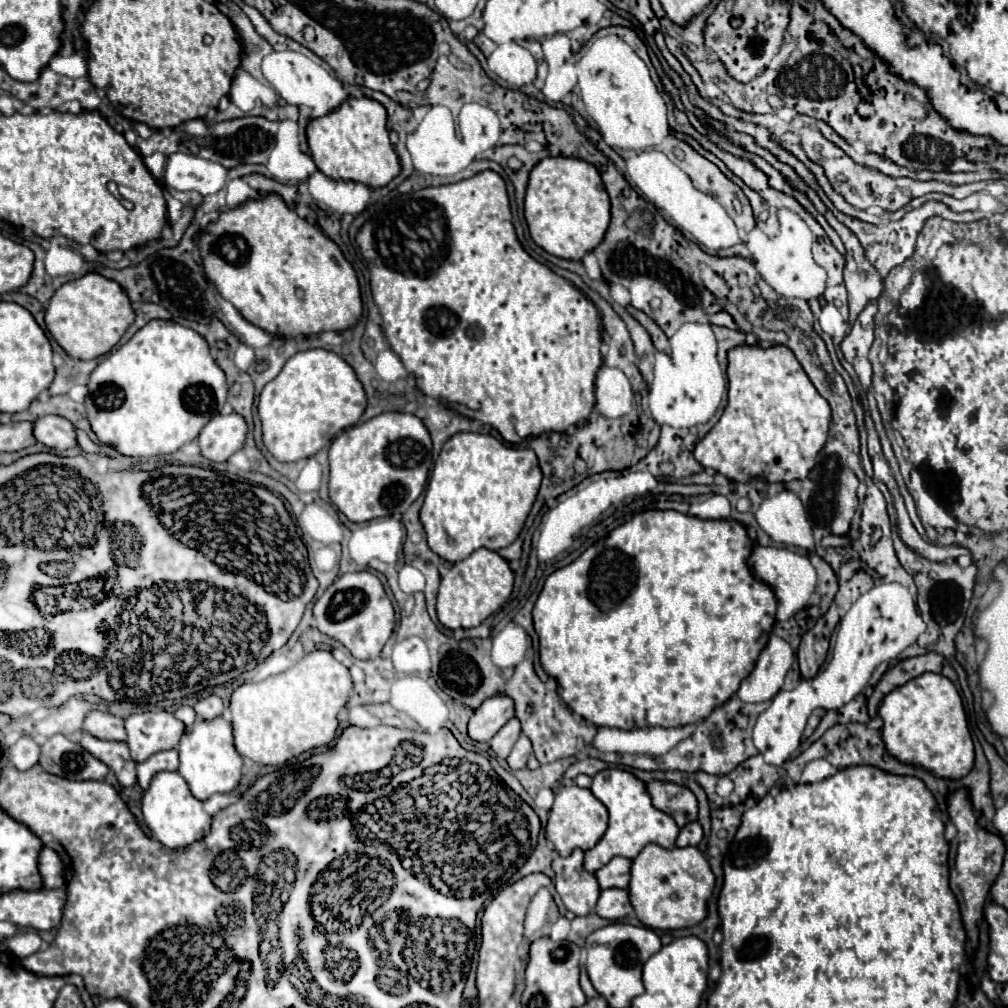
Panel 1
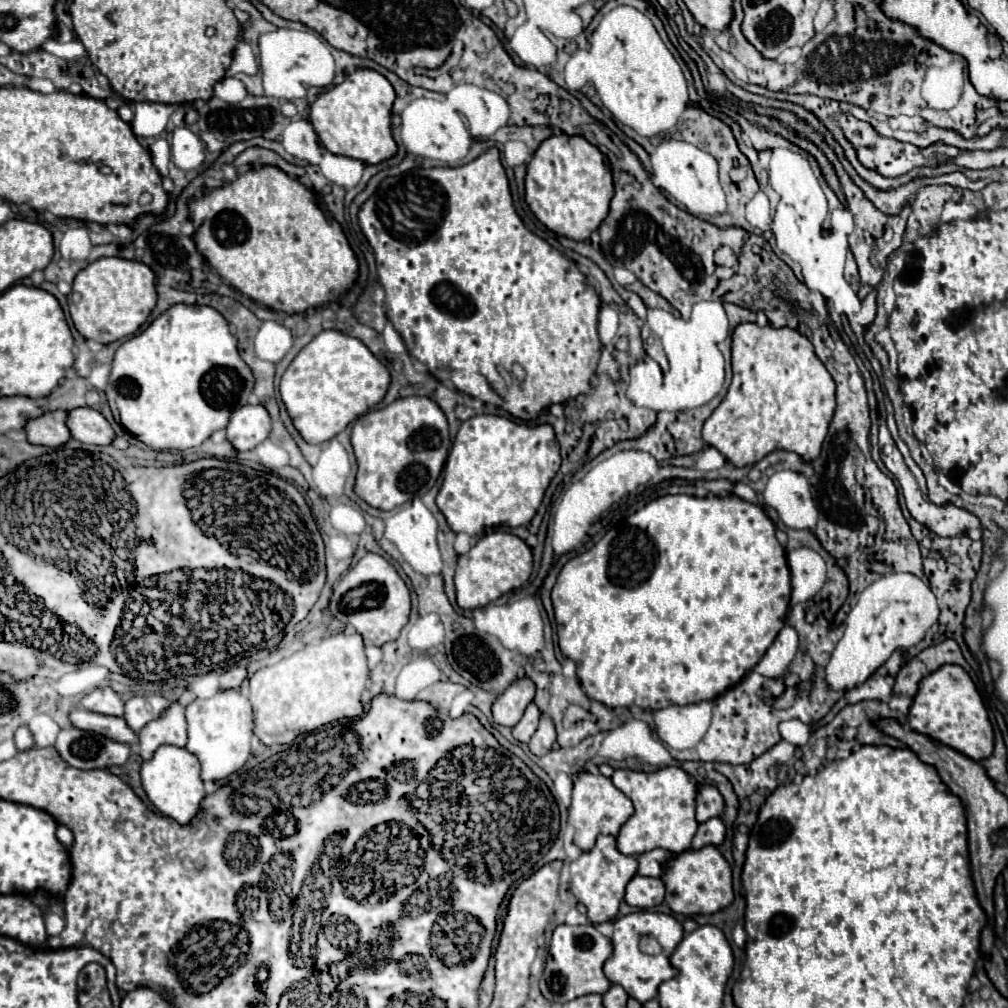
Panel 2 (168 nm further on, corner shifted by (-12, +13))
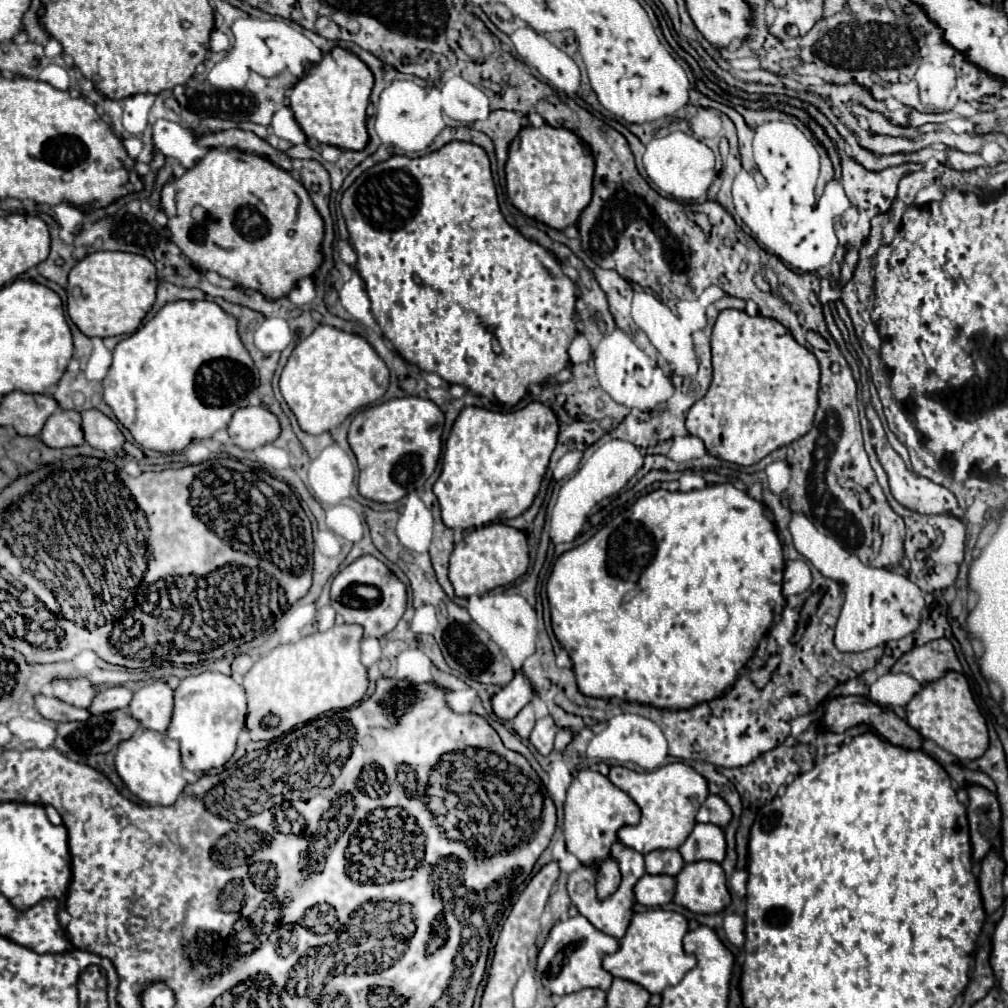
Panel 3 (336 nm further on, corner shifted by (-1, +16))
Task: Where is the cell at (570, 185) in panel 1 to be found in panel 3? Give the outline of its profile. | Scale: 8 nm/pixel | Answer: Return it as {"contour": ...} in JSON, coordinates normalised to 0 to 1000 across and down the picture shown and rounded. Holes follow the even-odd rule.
{"contour":[[[539,123],[537,127],[529,127],[529,125],[519,127],[505,145],[505,157],[503,157],[501,171],[503,171],[503,194],[509,200],[509,204],[515,206],[521,214],[531,216],[533,220],[539,220],[551,228],[561,228],[563,224],[572,222],[574,212],[586,200],[590,157],[586,149],[582,147],[582,143],[578,143],[563,127],[549,127],[545,123]]]}

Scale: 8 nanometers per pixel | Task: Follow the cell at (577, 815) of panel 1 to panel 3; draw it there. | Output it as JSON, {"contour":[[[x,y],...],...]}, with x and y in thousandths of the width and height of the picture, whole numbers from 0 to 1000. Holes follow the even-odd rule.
{"contour":[[[576,764],[564,784],[561,794],[561,815],[559,815],[559,827],[563,835],[563,843],[570,847],[576,857],[594,857],[592,865],[592,887],[594,891],[602,891],[608,887],[616,875],[616,865],[612,861],[612,855],[604,851],[604,839],[612,835],[612,823],[620,817],[632,817],[634,815],[634,802],[630,796],[612,780],[604,776],[602,770],[590,766],[590,764]]]}

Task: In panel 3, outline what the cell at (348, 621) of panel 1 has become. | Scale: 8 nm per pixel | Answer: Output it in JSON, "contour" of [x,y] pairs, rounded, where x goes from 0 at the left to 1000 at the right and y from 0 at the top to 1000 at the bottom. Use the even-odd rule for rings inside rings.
{"contour":[[[368,550],[356,552],[352,558],[342,562],[328,577],[330,605],[344,619],[356,619],[362,625],[362,633],[380,633],[382,629],[386,629],[400,611],[402,599],[404,599],[402,579],[396,577],[396,573],[378,556],[374,556]],[[360,581],[372,583],[374,593],[360,593]]]}

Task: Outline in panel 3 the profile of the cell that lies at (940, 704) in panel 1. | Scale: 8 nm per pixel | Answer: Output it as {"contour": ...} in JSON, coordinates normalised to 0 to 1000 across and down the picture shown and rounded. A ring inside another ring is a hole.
{"contour":[[[939,667],[936,673],[918,679],[912,688],[906,690],[906,694],[898,700],[900,706],[900,718],[908,722],[916,732],[926,734],[936,744],[943,746],[945,750],[953,754],[967,754],[975,750],[975,746],[981,740],[979,730],[979,718],[969,704],[969,698],[963,690],[961,679],[955,669],[951,667]]]}

